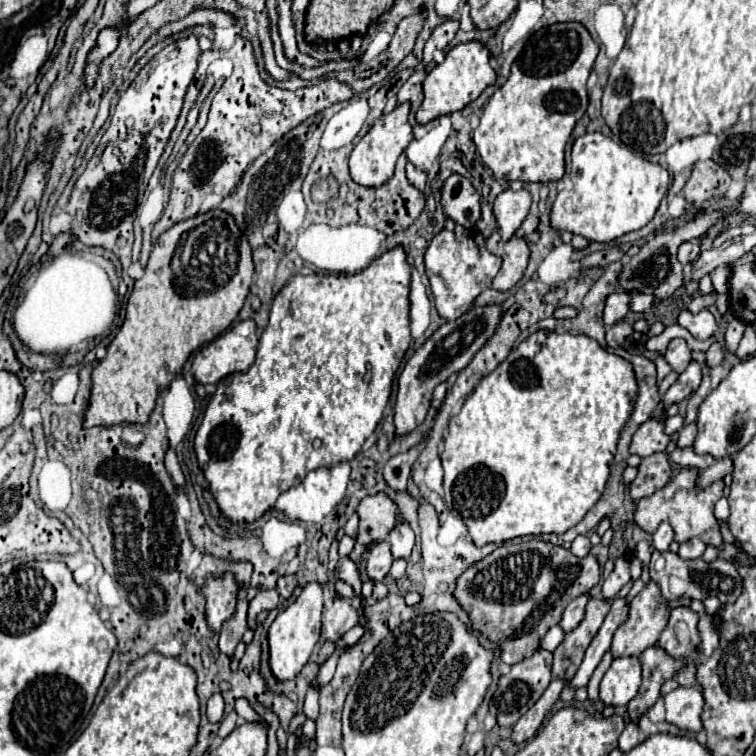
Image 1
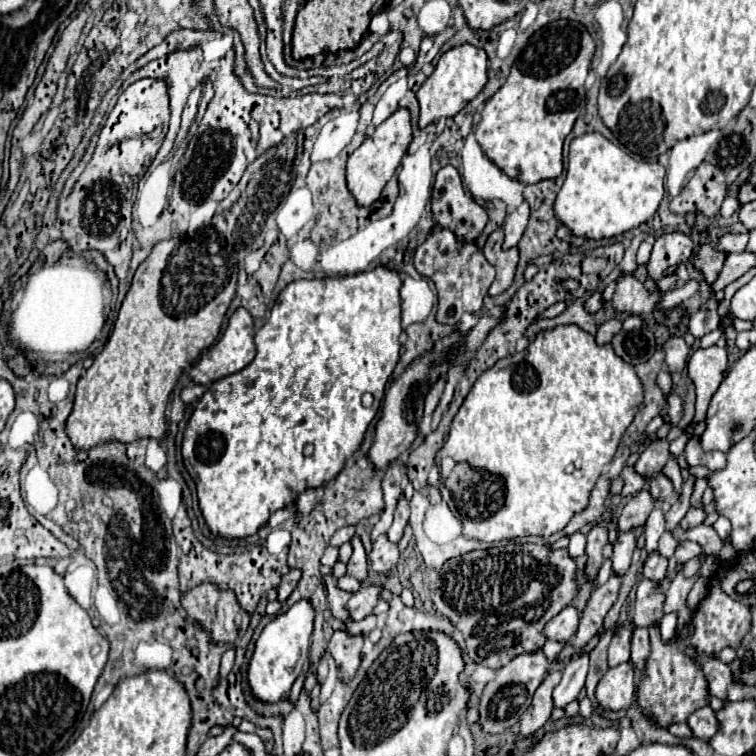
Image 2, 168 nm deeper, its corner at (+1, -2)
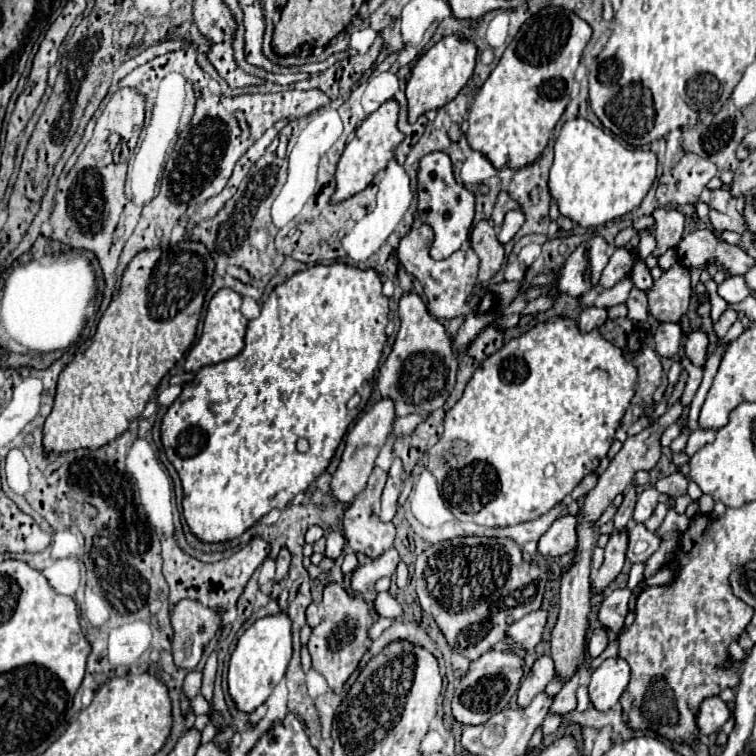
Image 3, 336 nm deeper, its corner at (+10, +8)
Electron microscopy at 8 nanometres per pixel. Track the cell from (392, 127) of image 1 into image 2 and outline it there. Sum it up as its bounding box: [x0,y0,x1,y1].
[346,108,412,206]

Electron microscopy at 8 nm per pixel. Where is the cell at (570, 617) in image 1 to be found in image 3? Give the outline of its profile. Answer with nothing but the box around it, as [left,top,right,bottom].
[505,610,547,652]

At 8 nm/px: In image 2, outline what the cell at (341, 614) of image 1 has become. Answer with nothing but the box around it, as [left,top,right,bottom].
[346,584,380,620]

